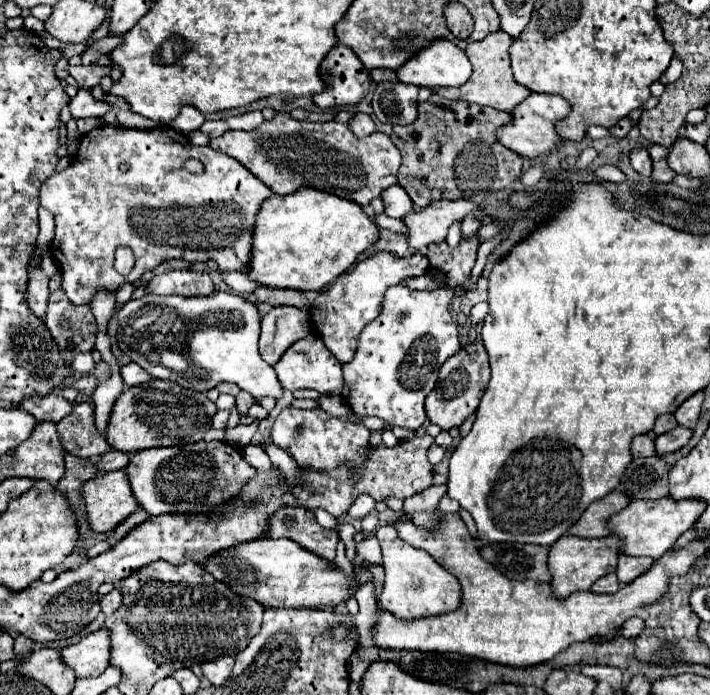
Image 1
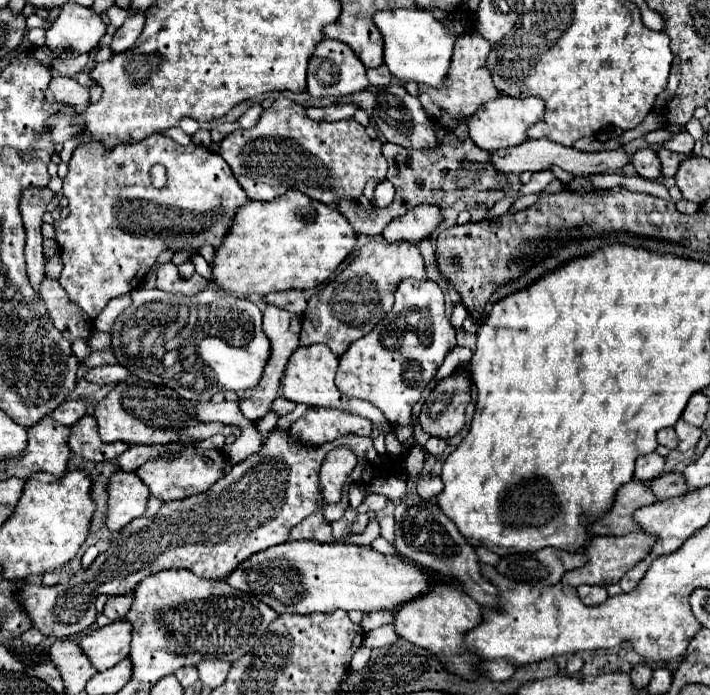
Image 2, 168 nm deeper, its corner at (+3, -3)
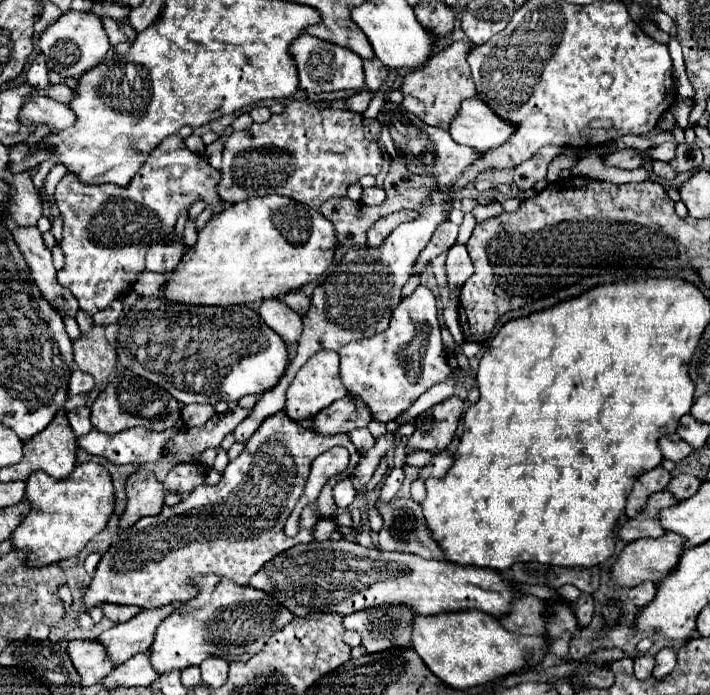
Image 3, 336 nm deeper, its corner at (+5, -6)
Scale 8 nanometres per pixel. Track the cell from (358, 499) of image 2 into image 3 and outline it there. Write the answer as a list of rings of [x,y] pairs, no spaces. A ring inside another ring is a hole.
[[[343,478],[335,484],[333,488],[333,500],[339,508],[349,508],[349,504],[353,502],[355,498],[355,488],[351,484],[351,478]]]

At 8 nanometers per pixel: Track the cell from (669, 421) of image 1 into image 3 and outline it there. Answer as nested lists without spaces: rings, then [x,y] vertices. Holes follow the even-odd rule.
[[[669,434],[669,436],[663,436],[659,440],[659,446],[661,446],[661,452],[667,460],[673,460],[673,462],[681,462],[685,460],[687,456],[693,454],[693,448],[679,436],[679,434]]]

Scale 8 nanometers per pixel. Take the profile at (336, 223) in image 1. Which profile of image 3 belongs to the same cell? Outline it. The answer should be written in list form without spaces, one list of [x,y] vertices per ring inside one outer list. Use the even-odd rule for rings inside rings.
[[[283,196],[251,198],[237,204],[227,204],[217,216],[213,216],[199,232],[193,250],[187,250],[181,262],[171,270],[161,290],[161,298],[173,304],[197,304],[197,306],[231,306],[249,304],[265,298],[281,298],[291,290],[305,286],[319,278],[331,264],[335,252],[335,232],[329,220],[317,210],[297,204]]]

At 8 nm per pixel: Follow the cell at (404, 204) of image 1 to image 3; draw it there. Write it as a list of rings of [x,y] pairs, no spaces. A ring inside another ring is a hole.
[[[377,186],[365,188],[363,194],[361,194],[361,202],[367,204],[367,206],[377,206],[377,204],[381,204],[383,200],[385,200],[385,192],[383,192],[381,188],[377,188]]]

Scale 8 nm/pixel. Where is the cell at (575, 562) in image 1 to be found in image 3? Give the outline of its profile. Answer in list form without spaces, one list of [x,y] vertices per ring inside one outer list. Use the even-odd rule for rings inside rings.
[[[667,532],[661,538],[639,538],[639,540],[627,544],[625,550],[619,554],[617,562],[613,564],[611,576],[613,576],[613,580],[617,580],[619,586],[625,586],[625,588],[633,588],[647,580],[653,584],[659,584],[675,570],[679,558],[683,554],[683,544],[685,544],[685,536],[679,536],[675,532]]]

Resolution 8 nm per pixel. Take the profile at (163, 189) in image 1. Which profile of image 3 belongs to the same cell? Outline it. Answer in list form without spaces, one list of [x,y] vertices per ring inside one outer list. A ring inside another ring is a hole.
[[[177,134],[165,138],[157,146],[157,152],[153,152],[153,156],[149,156],[149,160],[139,168],[129,186],[87,186],[77,184],[73,176],[65,176],[55,190],[55,200],[63,218],[61,250],[65,254],[65,266],[57,272],[57,282],[77,298],[79,308],[87,314],[107,308],[121,290],[133,286],[135,276],[145,268],[145,252],[149,244],[161,240],[161,236],[167,236],[167,232],[173,232],[177,216],[183,208],[197,200],[207,200],[215,212],[223,210],[223,202],[217,196],[217,184],[219,172],[201,154],[193,154]]]

